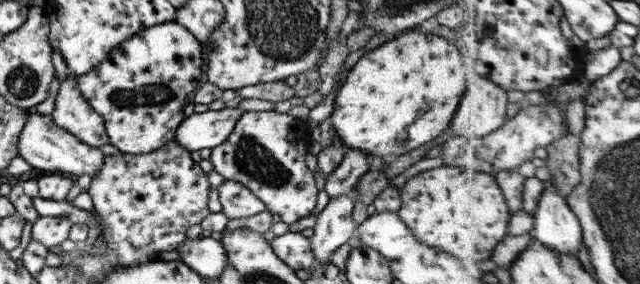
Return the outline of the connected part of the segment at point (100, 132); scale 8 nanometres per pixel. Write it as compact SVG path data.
M68 73L60 85L51 114L54 123L93 148L110 144L103 116L83 98L75 75Z

